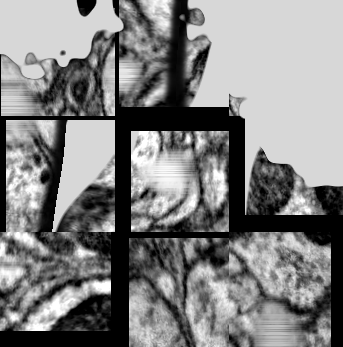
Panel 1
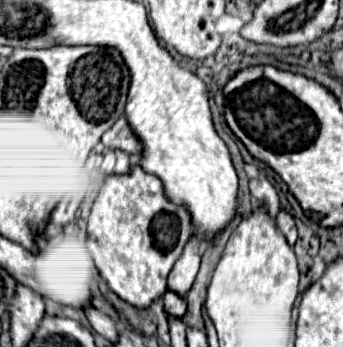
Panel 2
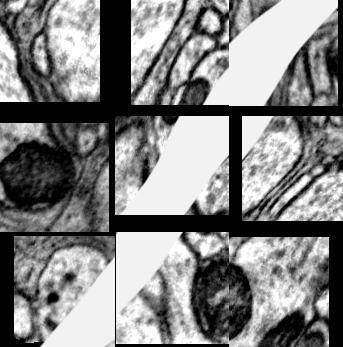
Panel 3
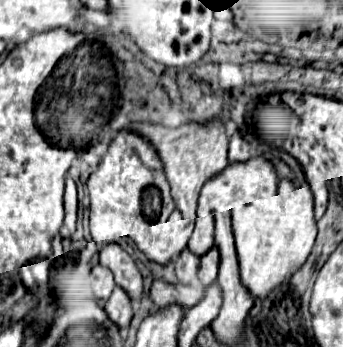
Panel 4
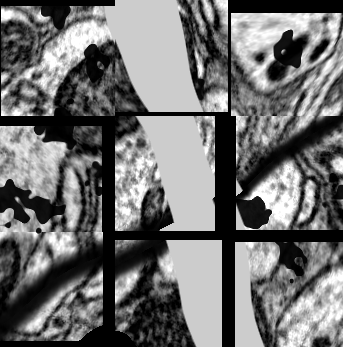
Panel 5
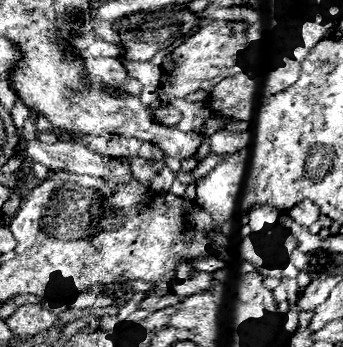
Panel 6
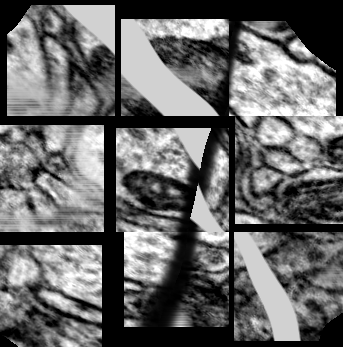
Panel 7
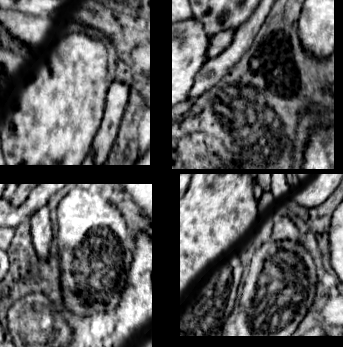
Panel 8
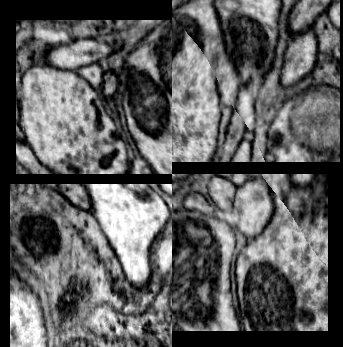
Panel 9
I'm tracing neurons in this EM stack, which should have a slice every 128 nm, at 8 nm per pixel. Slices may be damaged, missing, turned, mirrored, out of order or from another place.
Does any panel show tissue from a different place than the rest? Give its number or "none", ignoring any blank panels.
6

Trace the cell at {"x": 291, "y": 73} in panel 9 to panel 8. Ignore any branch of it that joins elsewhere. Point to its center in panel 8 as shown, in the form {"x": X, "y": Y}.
{"x": 41, "y": 224}

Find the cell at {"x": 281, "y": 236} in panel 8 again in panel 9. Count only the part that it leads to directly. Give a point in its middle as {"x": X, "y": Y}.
{"x": 197, "y": 203}

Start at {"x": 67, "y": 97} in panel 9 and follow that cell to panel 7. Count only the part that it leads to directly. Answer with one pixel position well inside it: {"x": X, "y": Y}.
{"x": 132, "y": 237}

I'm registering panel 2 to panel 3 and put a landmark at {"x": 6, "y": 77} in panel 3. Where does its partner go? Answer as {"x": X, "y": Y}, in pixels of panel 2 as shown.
{"x": 322, "y": 185}

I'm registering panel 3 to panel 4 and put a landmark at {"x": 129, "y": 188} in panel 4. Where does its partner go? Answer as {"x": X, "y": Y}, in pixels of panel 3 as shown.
{"x": 214, "y": 188}

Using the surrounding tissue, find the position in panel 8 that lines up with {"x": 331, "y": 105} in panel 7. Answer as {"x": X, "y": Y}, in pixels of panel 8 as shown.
{"x": 192, "y": 246}

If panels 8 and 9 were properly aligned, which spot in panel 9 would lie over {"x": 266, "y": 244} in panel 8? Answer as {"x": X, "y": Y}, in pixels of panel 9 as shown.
{"x": 220, "y": 238}

